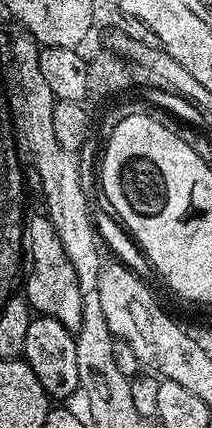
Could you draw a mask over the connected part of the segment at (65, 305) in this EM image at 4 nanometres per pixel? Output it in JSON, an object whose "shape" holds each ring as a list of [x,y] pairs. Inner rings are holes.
{"shape":[[[30,216],[25,222],[25,239],[23,242],[23,277],[25,273],[25,290],[23,296],[29,302],[34,314],[54,317],[70,331],[81,326],[83,319],[83,303],[77,282],[75,267],[71,267],[71,259],[67,259],[67,251],[63,251],[63,243],[59,243],[59,235],[55,235],[55,227],[48,216]]]}

